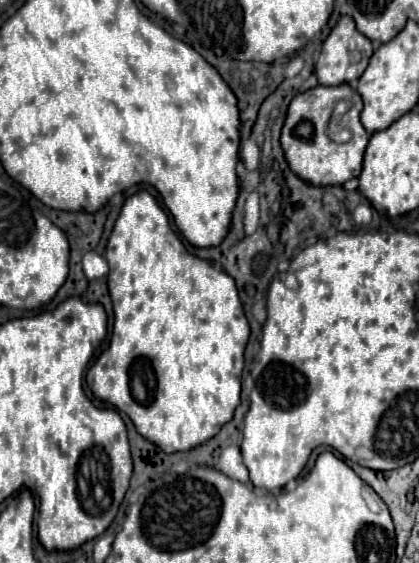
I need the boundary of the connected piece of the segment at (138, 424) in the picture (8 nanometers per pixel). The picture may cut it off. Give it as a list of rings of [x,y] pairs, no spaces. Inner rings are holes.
[[[139,191],[125,201],[109,237],[105,259],[109,263],[107,279],[115,323],[109,349],[87,371],[87,385],[97,401],[127,413],[137,433],[165,453],[191,451],[213,439],[233,419],[235,407],[241,403],[241,371],[249,323],[235,281],[185,249],[169,227],[165,211],[147,191]]]

